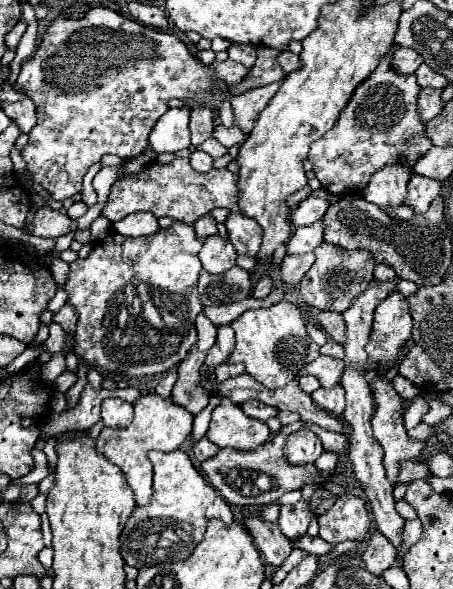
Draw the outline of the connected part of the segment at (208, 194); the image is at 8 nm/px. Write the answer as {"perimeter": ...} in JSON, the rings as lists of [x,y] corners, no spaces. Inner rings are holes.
{"perimeter":[[[174,159],[168,165],[158,165],[152,163],[144,173],[118,179],[108,195],[108,203],[102,211],[104,217],[110,221],[120,221],[130,213],[136,211],[150,211],[156,217],[172,217],[176,221],[194,223],[196,237],[204,239],[208,235],[216,235],[216,221],[208,215],[208,211],[216,207],[226,207],[228,211],[240,211],[238,209],[238,197],[236,197],[236,175],[230,173],[228,169],[212,169],[210,173],[198,173],[190,167],[190,159]],[[150,177],[146,183],[144,179]],[[204,215],[204,217],[202,217]]]}

